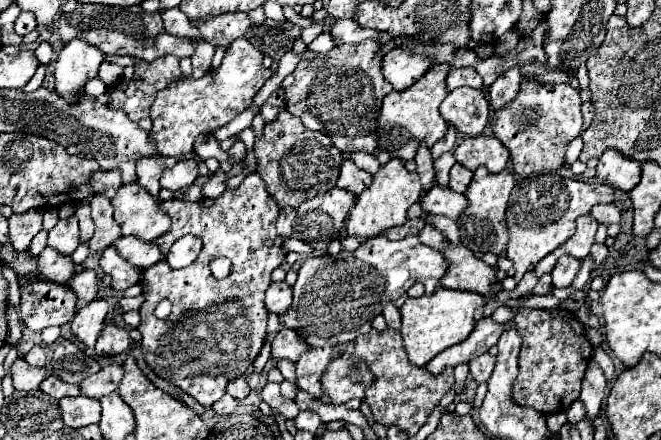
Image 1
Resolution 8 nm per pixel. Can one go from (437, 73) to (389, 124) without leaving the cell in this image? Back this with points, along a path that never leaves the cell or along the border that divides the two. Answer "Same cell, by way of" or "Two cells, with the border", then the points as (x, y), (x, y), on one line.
Same cell, by way of (410, 112)

